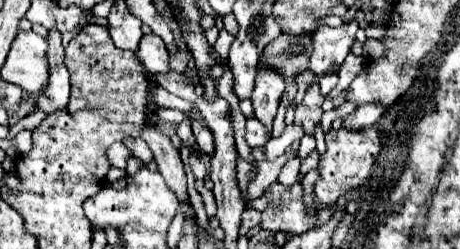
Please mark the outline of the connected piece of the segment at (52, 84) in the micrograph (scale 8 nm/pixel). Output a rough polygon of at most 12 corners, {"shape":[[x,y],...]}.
{"shape":[[49,29],[49,83],[35,105],[53,113],[69,103],[61,33]]}

